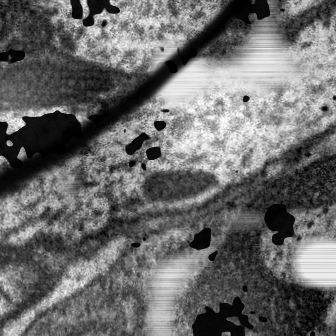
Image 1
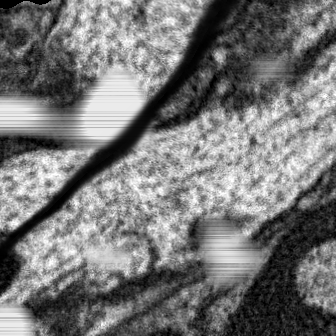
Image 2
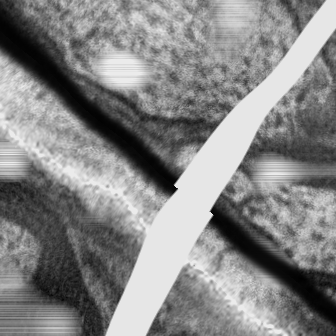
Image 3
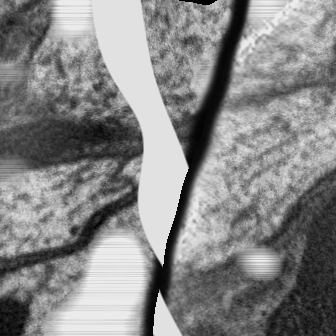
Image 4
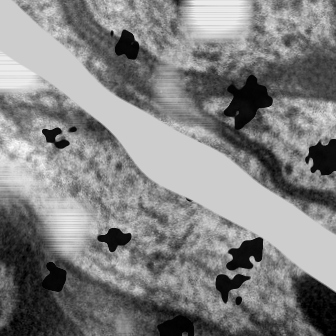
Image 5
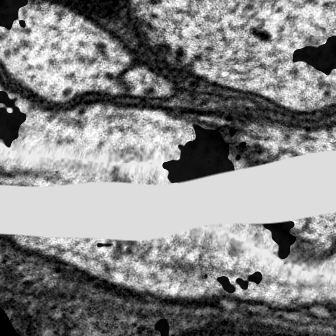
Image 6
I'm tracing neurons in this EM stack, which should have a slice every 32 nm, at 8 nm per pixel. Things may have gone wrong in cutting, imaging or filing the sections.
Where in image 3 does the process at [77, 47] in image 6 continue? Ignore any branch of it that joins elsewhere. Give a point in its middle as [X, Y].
[319, 227]

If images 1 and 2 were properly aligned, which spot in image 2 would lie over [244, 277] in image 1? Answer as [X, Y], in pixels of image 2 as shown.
[281, 307]

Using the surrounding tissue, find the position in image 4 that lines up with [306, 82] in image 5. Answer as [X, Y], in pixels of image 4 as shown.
[54, 149]

